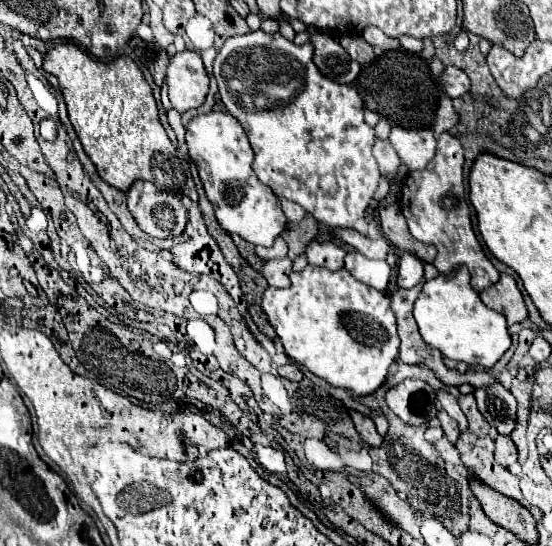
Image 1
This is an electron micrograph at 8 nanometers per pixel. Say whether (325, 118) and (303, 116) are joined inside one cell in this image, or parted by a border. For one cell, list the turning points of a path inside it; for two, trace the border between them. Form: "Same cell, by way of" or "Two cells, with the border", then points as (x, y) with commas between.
Same cell, by way of (303, 124)

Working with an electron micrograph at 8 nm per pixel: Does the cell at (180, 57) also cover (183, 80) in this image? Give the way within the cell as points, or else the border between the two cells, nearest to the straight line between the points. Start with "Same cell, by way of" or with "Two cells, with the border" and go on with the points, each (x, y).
Same cell, by way of (179, 69)

